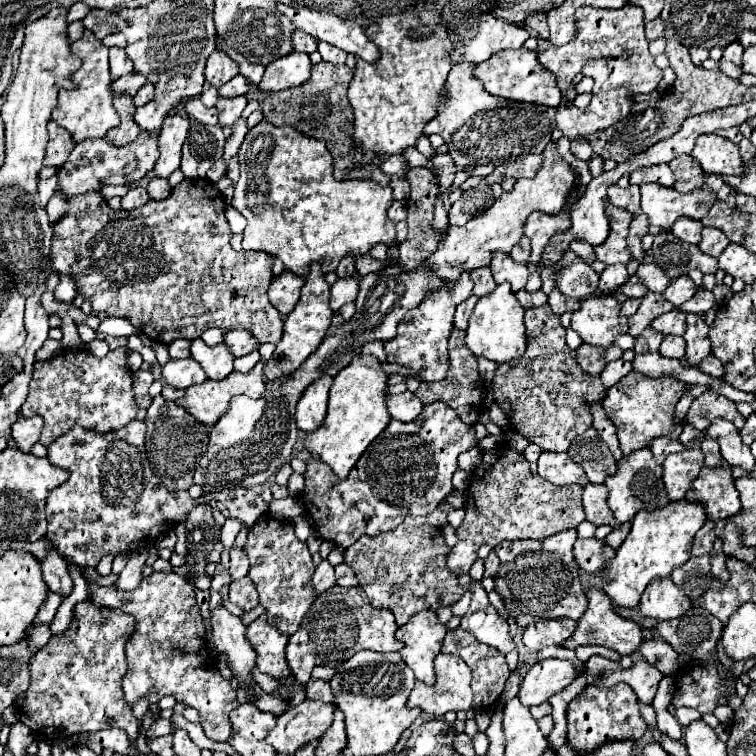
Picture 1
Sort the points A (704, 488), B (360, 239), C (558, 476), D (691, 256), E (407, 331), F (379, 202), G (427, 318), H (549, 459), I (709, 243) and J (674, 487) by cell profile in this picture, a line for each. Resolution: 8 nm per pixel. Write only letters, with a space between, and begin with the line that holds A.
A
B F
C H
D
E G
I
J

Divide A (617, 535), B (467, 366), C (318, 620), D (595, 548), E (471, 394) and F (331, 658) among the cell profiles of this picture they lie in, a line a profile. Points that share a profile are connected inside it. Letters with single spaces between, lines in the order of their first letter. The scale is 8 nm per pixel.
A
B E
C F
D

